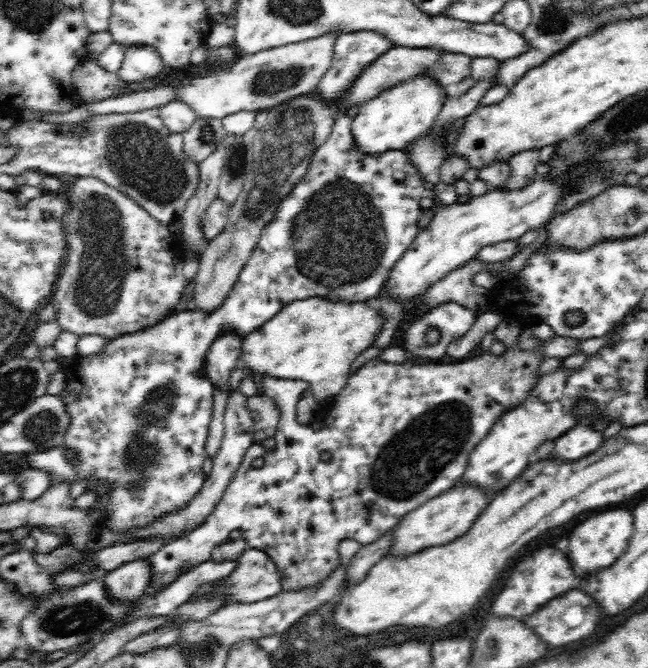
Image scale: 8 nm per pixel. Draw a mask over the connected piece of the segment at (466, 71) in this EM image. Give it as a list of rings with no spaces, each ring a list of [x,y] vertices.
[[[443,51],[427,72],[434,75],[444,87],[453,89],[458,82],[471,77],[472,57]]]

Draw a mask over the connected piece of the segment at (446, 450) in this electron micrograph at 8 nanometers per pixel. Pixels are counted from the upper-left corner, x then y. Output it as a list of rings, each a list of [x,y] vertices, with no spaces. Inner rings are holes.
[[[529,323],[521,326],[516,344],[510,345],[503,353],[498,355],[492,353],[490,350],[484,349],[476,352],[471,358],[468,357],[461,360],[452,361],[447,359],[432,361],[410,356],[400,364],[387,362],[380,356],[371,358],[358,365],[358,370],[347,378],[346,386],[342,389],[342,392],[336,395],[334,418],[328,422],[328,428],[322,430],[322,432],[324,432],[324,434],[322,434],[322,440],[318,440],[318,434],[316,434],[316,432],[310,432],[310,428],[302,426],[302,424],[297,421],[292,409],[292,402],[297,400],[300,394],[306,391],[307,383],[296,380],[282,380],[261,374],[262,378],[260,378],[260,382],[262,384],[262,394],[274,399],[274,401],[278,403],[280,411],[282,411],[280,424],[278,424],[278,428],[273,436],[275,440],[274,447],[268,449],[258,442],[250,446],[244,456],[244,460],[240,462],[240,466],[238,466],[234,478],[230,480],[226,492],[223,493],[220,502],[218,502],[216,509],[210,516],[208,516],[198,528],[184,533],[183,536],[173,540],[170,544],[162,546],[156,554],[148,558],[149,586],[151,586],[151,588],[165,589],[173,582],[176,582],[176,579],[180,578],[180,575],[202,564],[202,562],[208,561],[211,550],[217,544],[228,541],[228,536],[230,536],[232,530],[240,530],[242,533],[241,538],[247,542],[248,547],[265,552],[272,559],[272,562],[275,562],[276,570],[279,570],[278,574],[281,578],[281,592],[298,592],[298,590],[306,590],[306,588],[310,588],[310,586],[320,586],[322,582],[326,582],[326,580],[334,574],[334,570],[336,570],[340,564],[344,563],[342,556],[340,556],[338,552],[338,546],[340,546],[342,540],[349,538],[350,540],[357,540],[363,545],[372,544],[372,542],[380,540],[386,532],[394,528],[397,522],[401,521],[402,517],[406,517],[406,514],[417,509],[418,506],[424,504],[426,501],[436,498],[440,493],[445,493],[446,490],[450,490],[451,487],[458,485],[472,449],[489,433],[492,426],[494,426],[506,412],[512,408],[517,408],[520,404],[524,404],[524,402],[530,398],[530,392],[536,390],[538,382],[543,378],[540,367],[546,357],[547,356],[544,355],[544,341],[534,335],[531,323]],[[322,452],[332,454],[330,462],[324,462],[320,459]]]

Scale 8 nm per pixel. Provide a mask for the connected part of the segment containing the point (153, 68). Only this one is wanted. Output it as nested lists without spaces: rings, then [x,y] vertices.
[[[131,45],[127,47],[126,56],[118,75],[122,81],[140,82],[162,75],[164,63],[160,53],[150,45]]]

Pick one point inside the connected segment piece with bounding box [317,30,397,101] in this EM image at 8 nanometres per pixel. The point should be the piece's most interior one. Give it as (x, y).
(352, 53)

